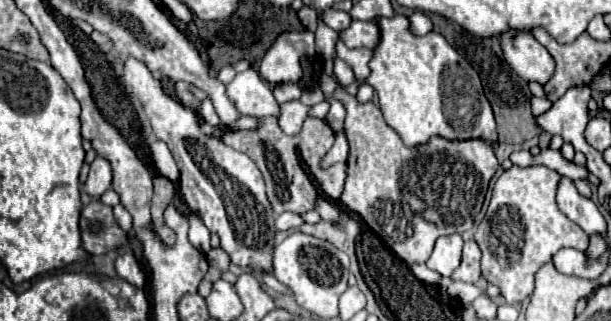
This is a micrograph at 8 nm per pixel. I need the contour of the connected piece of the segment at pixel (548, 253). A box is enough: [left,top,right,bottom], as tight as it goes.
[475,166,589,304]

